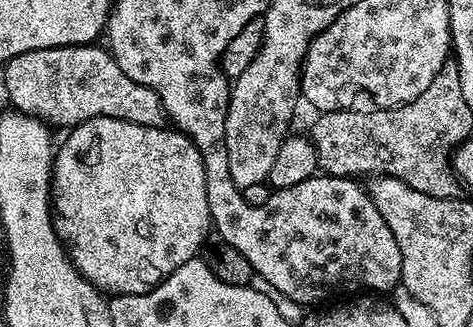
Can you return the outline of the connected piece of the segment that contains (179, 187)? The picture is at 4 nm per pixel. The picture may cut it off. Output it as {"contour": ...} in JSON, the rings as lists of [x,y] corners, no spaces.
{"contour":[[[97,117],[84,123],[78,123],[66,132],[67,140],[58,144],[53,155],[53,170],[51,172],[51,202],[53,204],[53,218],[55,232],[63,240],[68,256],[79,274],[88,279],[100,292],[117,295],[143,295],[153,290],[158,283],[163,282],[181,265],[196,258],[201,248],[208,242],[207,230],[212,230],[211,214],[209,213],[209,197],[205,197],[205,165],[201,161],[201,153],[181,131],[162,127],[146,127],[133,125],[129,121],[121,121],[113,117]]]}

